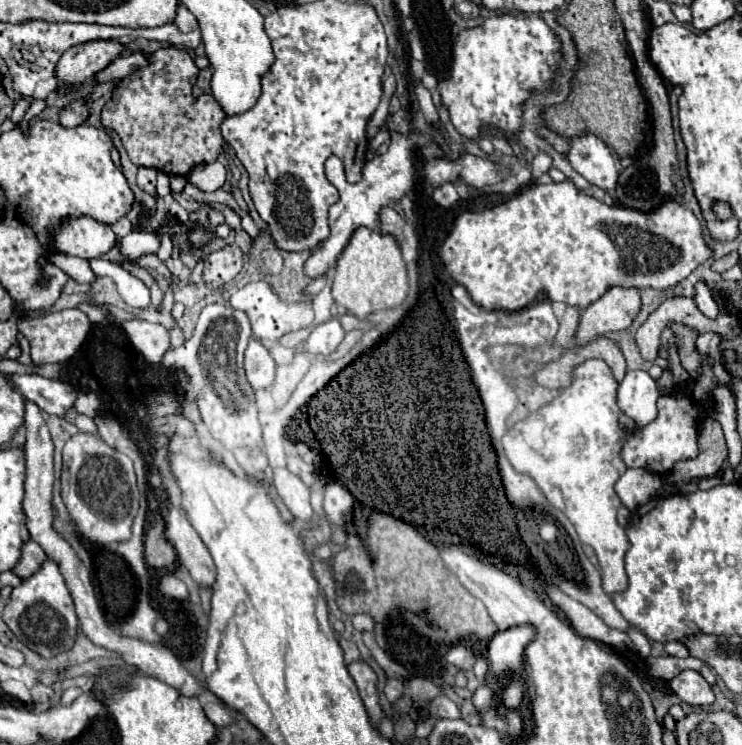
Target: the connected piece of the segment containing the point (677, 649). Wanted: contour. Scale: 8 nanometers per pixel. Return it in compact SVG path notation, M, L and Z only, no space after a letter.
M678 641L667 642L667 644L664 645L664 650L668 655L678 658L686 658L689 656L687 648Z

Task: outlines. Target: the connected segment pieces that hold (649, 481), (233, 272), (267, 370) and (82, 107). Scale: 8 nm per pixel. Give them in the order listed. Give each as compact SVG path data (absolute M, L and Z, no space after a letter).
M629 468L617 482L615 492L621 498L623 506L635 510L647 504L659 490L661 478L645 468Z
M229 244L209 254L203 268L203 280L213 288L221 288L223 284L229 284L243 270L243 266L245 262L241 248L237 244Z
M249 342L245 350L245 374L253 390L267 388L275 380L275 362L261 342Z
M85 98L69 102L59 114L59 124L65 128L75 128L89 118L89 102Z

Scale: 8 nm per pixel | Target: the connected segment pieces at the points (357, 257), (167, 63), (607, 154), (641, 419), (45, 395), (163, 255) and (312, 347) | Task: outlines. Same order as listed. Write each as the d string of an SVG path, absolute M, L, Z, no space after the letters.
M357 228L341 252L335 266L333 298L335 302L357 318L367 318L369 312L399 306L409 292L407 264L403 260L399 242L393 234L381 234L369 228Z
M169 46L151 54L145 68L117 84L113 98L101 112L101 122L121 136L133 164L155 168L167 176L187 176L195 166L217 160L223 150L219 126L225 114L211 94L193 100L191 88L197 82L197 74L199 68L191 56L181 48Z
M593 134L571 138L569 144L571 150L567 158L573 164L573 168L593 186L605 192L613 192L617 186L619 168L611 150Z
M629 370L625 380L619 384L619 408L635 420L637 428L643 428L657 418L657 398L657 382L649 376L649 372Z
M13 374L13 384L27 398L33 400L43 412L63 416L75 406L77 390L59 380L47 380L43 376L19 376Z
M162 234L160 237L161 245L159 250L157 251L157 256L162 261L166 261L171 258L171 254L173 251L173 243L172 239L167 234Z
M331 318L329 322L321 324L315 332L309 334L309 338L307 338L307 350L313 356L317 356L317 354L327 356L327 354L331 354L331 352L337 350L337 346L341 344L343 338L345 338L343 326L339 324L337 318Z

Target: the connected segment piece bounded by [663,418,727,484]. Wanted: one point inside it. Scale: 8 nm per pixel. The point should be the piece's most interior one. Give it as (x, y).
(712, 451)

